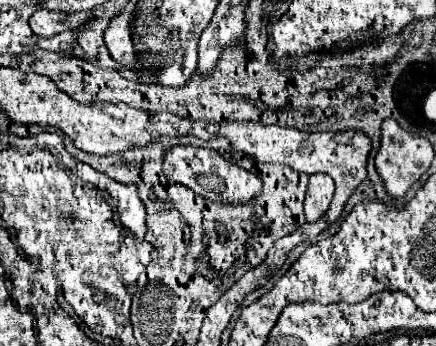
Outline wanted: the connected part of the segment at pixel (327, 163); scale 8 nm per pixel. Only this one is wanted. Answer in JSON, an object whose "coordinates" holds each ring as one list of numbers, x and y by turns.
{"coordinates":[[220,122,220,134,230,138,232,148,252,156,260,162,286,164,298,172,326,172,335,183,332,204,326,212,326,220,332,224,338,220,342,210,360,182,366,180,366,162,372,150,372,140,364,132,300,132,282,126,264,126,258,122]]}

